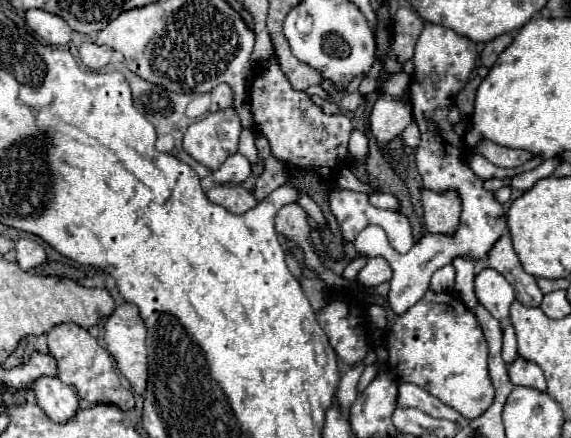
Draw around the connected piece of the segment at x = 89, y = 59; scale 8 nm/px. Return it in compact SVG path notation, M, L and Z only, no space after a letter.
M85 41L79 47L79 57L81 57L83 65L89 67L91 71L99 71L99 69L107 67L111 61L111 55L113 55L111 47L105 47L105 45L101 47L101 45L95 45L91 41Z

